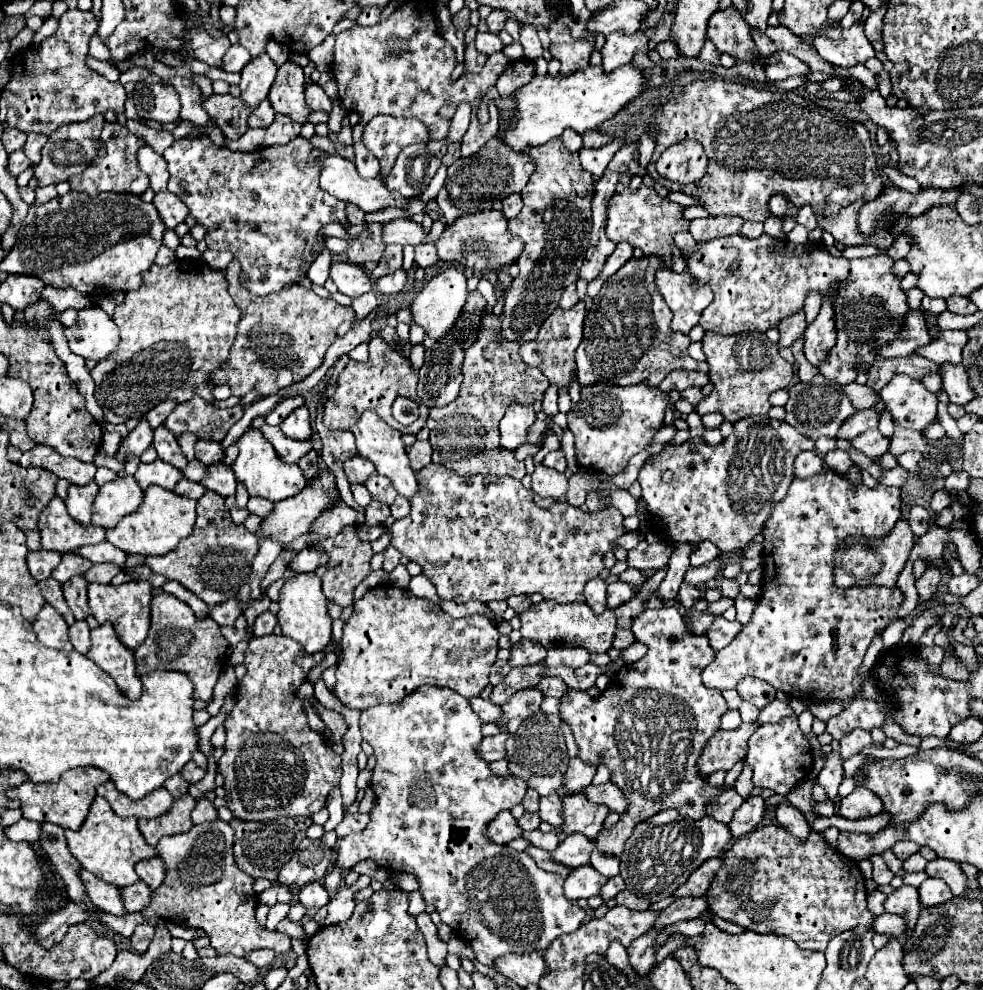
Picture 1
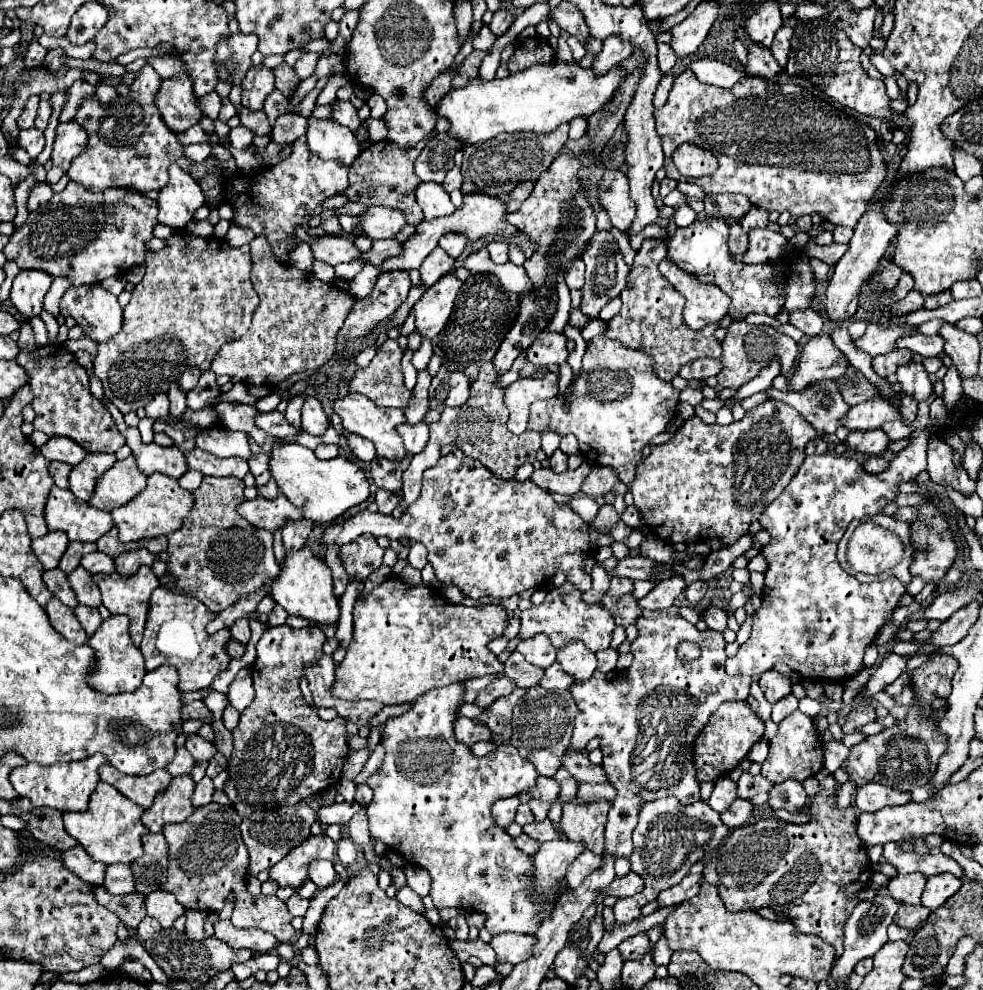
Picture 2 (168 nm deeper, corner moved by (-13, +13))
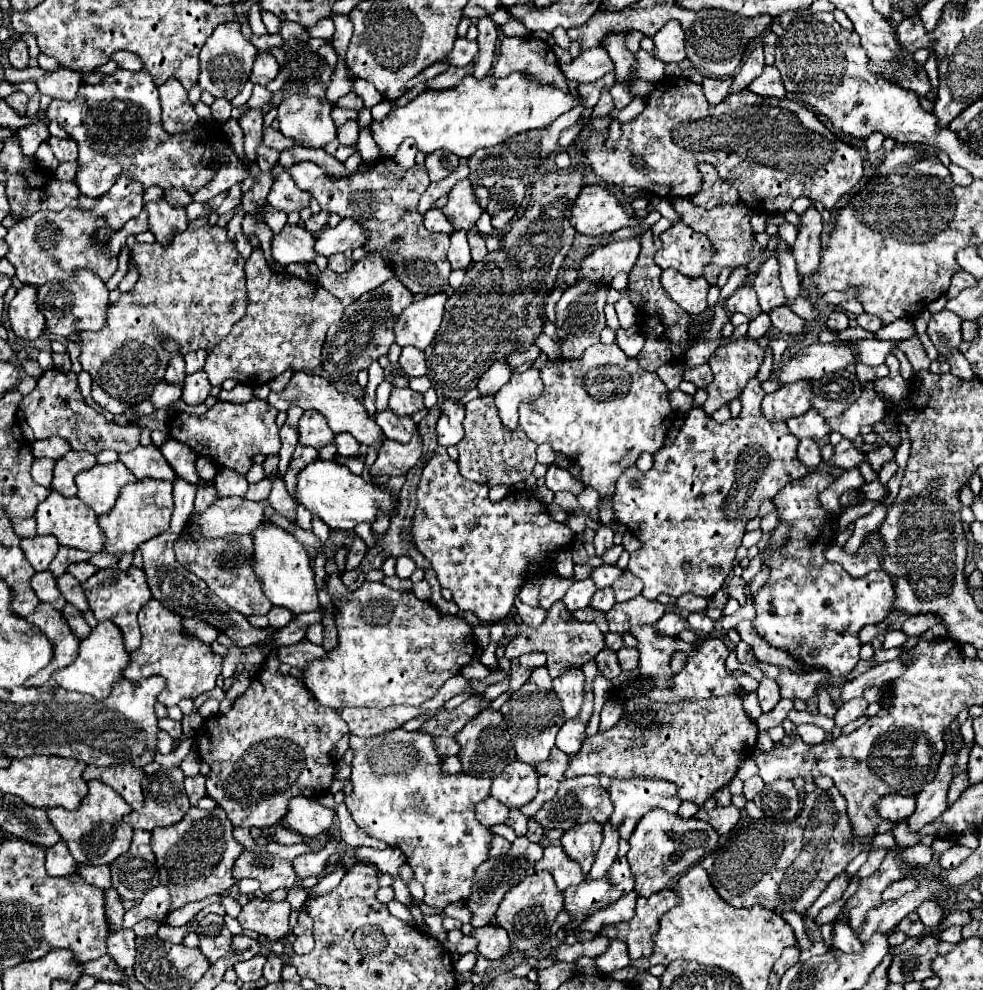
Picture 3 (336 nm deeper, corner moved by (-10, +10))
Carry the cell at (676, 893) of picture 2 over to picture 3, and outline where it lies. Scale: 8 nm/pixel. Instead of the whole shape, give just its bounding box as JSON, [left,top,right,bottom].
[599,888,679,958]

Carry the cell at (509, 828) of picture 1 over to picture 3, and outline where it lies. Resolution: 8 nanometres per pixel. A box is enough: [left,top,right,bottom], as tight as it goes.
[475,798,509,826]

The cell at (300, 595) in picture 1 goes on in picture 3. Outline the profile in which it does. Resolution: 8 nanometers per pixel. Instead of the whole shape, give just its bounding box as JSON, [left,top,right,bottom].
[251,526,319,616]

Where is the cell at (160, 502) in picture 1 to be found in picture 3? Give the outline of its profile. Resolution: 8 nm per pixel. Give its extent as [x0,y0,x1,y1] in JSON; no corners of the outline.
[99,478,173,554]

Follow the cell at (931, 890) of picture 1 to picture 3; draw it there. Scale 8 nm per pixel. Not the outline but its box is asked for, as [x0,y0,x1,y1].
[917,902,945,928]

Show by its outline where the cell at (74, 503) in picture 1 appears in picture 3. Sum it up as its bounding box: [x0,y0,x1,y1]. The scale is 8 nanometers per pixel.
[51,452,95,498]

